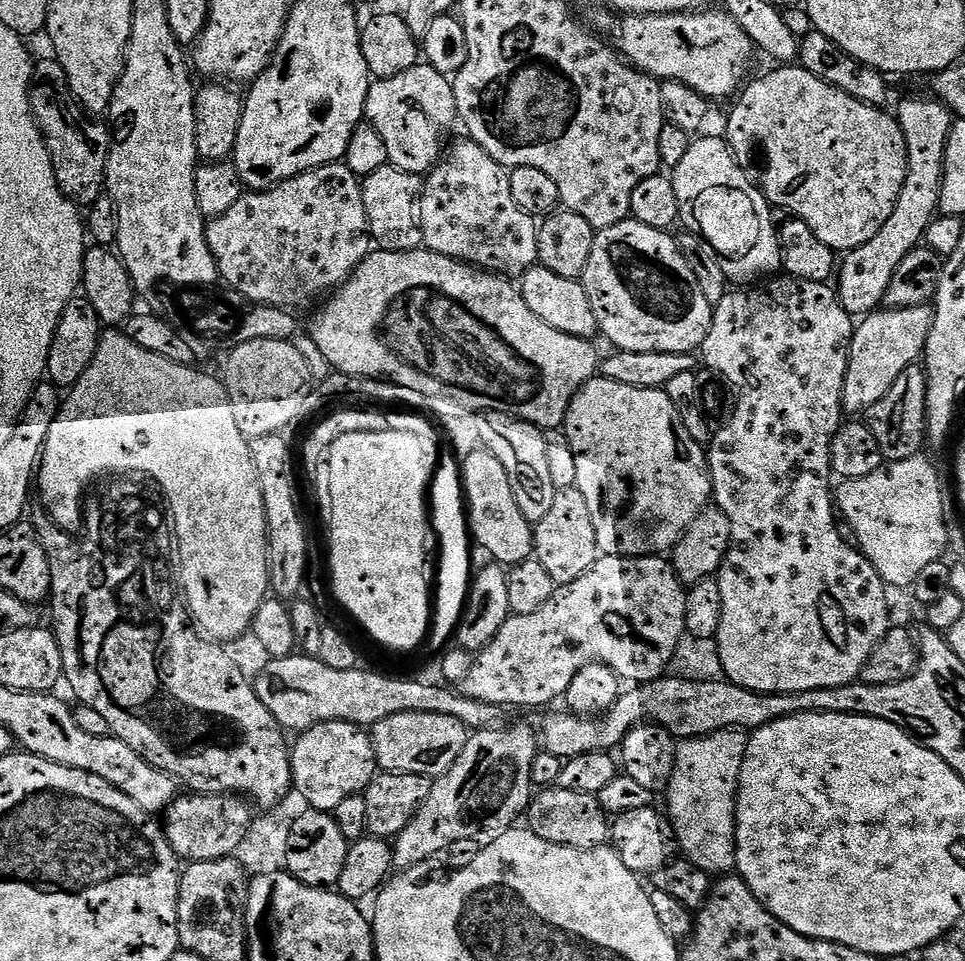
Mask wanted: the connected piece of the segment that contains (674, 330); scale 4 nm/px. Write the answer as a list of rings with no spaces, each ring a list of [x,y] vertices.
[[[631,218],[599,229],[596,233],[582,283],[594,312],[599,335],[604,335],[613,344],[613,349],[622,352],[692,354],[703,345],[712,325],[713,305],[710,300],[708,304],[707,298],[700,293],[687,258],[668,235],[663,228],[651,228]]]

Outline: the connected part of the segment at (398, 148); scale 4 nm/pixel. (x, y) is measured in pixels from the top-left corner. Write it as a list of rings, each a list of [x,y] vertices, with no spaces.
[[[418,62],[410,70],[406,70],[402,74],[394,74],[394,78],[386,78],[385,80],[376,80],[368,85],[368,97],[366,98],[366,106],[364,114],[367,123],[374,126],[374,130],[378,130],[378,134],[382,136],[382,142],[386,142],[386,154],[388,155],[388,164],[393,168],[400,168],[403,172],[414,172],[417,174],[427,174],[436,167],[442,156],[442,144],[440,148],[440,139],[444,136],[444,131],[453,123],[457,123],[456,115],[456,99],[454,98],[454,90],[452,89],[452,80],[447,76],[438,74],[438,70],[434,70],[426,62]]]

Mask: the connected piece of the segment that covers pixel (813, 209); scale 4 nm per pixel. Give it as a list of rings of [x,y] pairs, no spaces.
[[[776,66],[773,69],[757,80],[749,79],[735,97],[736,105],[728,116],[728,146],[741,162],[747,162],[756,148],[760,148],[764,155],[764,199],[769,205],[785,208],[795,219],[806,222],[818,242],[826,242],[833,252],[847,254],[870,242],[870,238],[886,226],[886,218],[894,214],[908,169],[902,130],[895,115],[888,113],[887,116],[883,107],[858,102],[853,96],[822,82],[822,78],[814,78],[805,68]]]

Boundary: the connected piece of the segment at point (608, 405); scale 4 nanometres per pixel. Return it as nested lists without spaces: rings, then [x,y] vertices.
[[[603,378],[587,380],[574,394],[568,407],[568,413],[562,425],[564,437],[570,442],[570,450],[574,450],[574,474],[576,487],[586,498],[586,507],[590,510],[590,522],[594,522],[596,547],[606,556],[659,556],[671,553],[680,541],[680,535],[688,529],[690,522],[698,518],[698,514],[709,507],[712,494],[712,478],[708,475],[708,457],[705,449],[690,434],[686,434],[686,426],[682,426],[682,418],[678,418],[678,410],[674,410],[674,402],[670,402],[664,388],[639,388],[638,386],[622,386],[622,382],[610,382]]]

